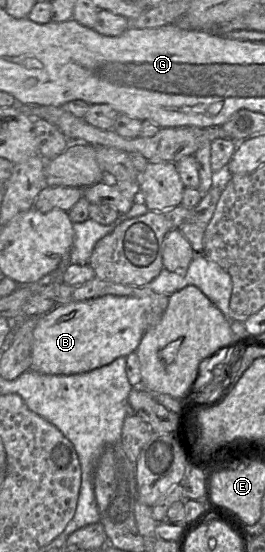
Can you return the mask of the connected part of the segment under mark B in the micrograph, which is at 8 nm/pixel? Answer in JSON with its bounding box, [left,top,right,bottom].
[30,295,145,375]

